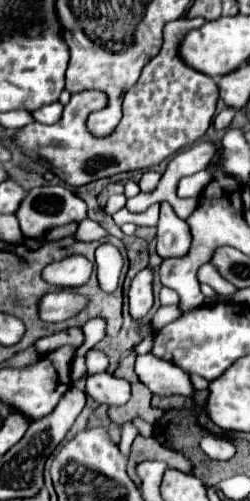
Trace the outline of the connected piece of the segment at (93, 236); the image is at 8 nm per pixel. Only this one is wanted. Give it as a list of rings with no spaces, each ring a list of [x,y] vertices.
[[[85,218],[79,224],[74,237],[80,242],[92,242],[106,236],[106,231],[95,221]]]

